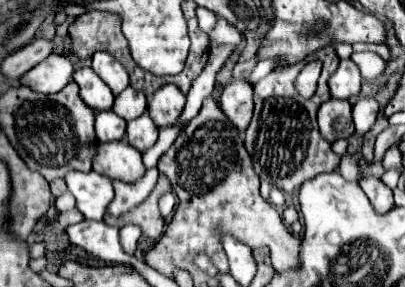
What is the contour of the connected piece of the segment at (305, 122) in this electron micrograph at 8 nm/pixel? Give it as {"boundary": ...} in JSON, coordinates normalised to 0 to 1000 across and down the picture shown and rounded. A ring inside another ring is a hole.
{"boundary":[[[800,164],[770,192],[760,192],[746,220],[731,220],[721,233],[681,240],[652,275],[642,275],[627,296],[627,408],[617,422],[617,443],[607,449],[607,526],[622,547],[622,575],[642,624],[657,624],[662,638],[677,638],[701,672],[726,672],[756,624],[770,624],[790,603],[810,603],[835,582],[840,547],[825,540],[815,519],[815,498],[790,477],[780,394],[785,373],[815,345],[810,317],[810,275],[835,240],[835,192],[820,164]],[[775,206],[795,213],[795,261],[785,282],[785,317],[765,345],[746,345],[731,324],[726,282],[746,233]],[[706,338],[706,373],[701,373]]]}

